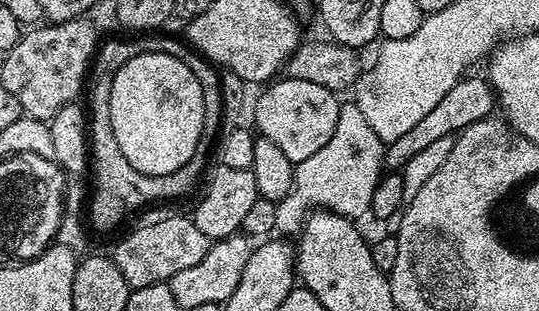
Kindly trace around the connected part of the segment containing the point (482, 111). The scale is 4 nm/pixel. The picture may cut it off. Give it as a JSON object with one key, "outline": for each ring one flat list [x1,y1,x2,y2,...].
{"outline":[[464,77,457,84,453,84,453,88,449,88,449,92,445,92,445,97,418,124,409,128,409,132,404,132,401,136,397,136,397,140,386,143,385,166,388,171,402,171,404,164,413,160,413,156,417,156,417,152,421,152,421,148,429,148,429,144,434,144,437,140,458,135,459,131,465,127,492,117,497,106,495,90,486,77,471,77]]}

